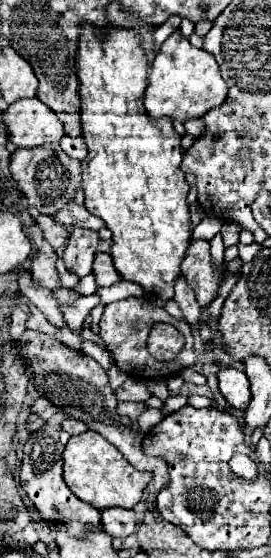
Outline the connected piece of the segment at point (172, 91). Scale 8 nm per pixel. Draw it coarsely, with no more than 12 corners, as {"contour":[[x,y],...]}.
{"contour":[[180,31],[150,67],[152,119],[184,123],[226,101],[214,55]]}

